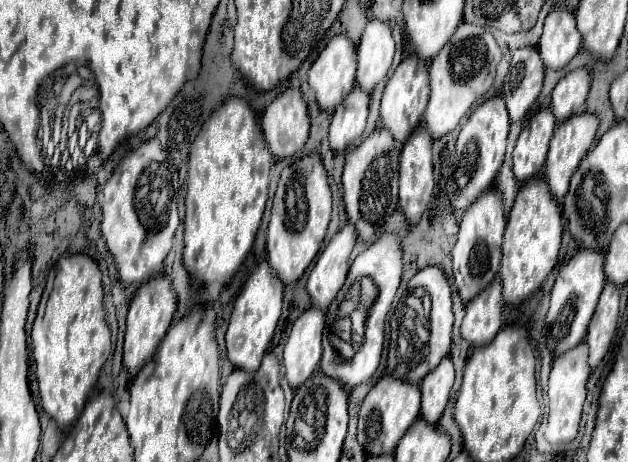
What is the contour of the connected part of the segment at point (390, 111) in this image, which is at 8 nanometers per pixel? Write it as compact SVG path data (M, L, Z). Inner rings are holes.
M416 54L406 56L398 64L398 68L394 70L392 78L386 84L384 96L382 96L382 108L380 108L380 120L382 120L384 128L388 128L392 132L396 142L402 144L408 138L408 134L412 134L412 130L420 124L420 118L428 104L428 94L430 94L430 82L428 82L426 62L422 58L418 58Z

